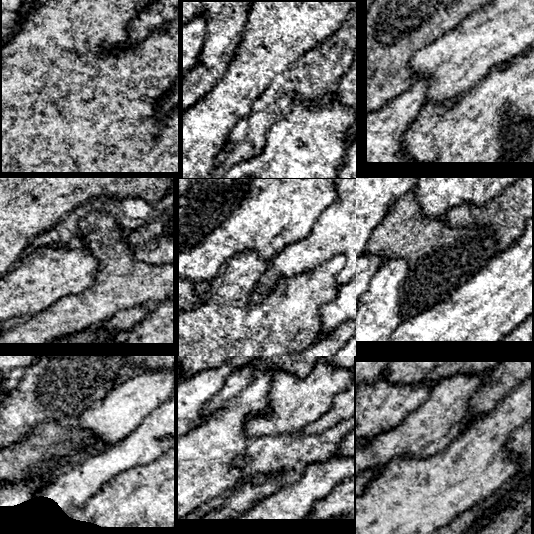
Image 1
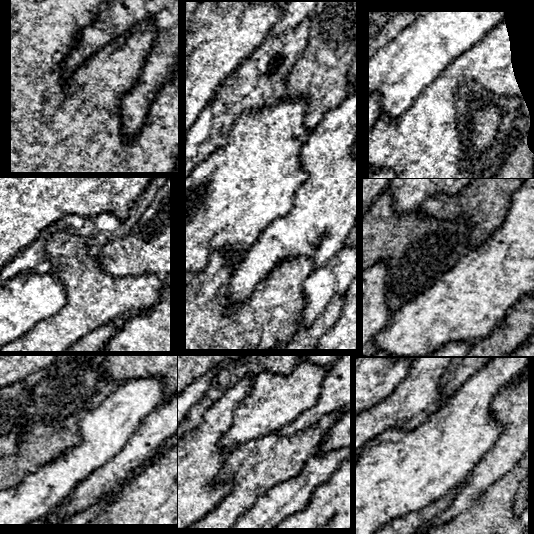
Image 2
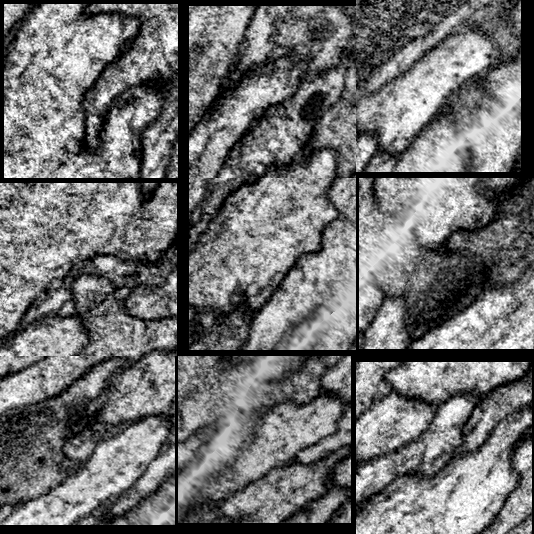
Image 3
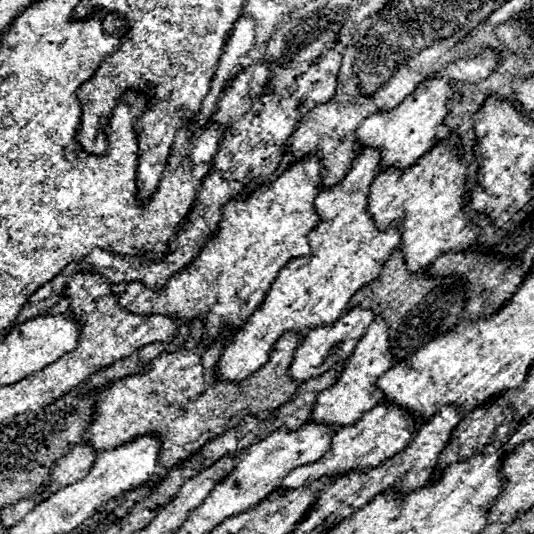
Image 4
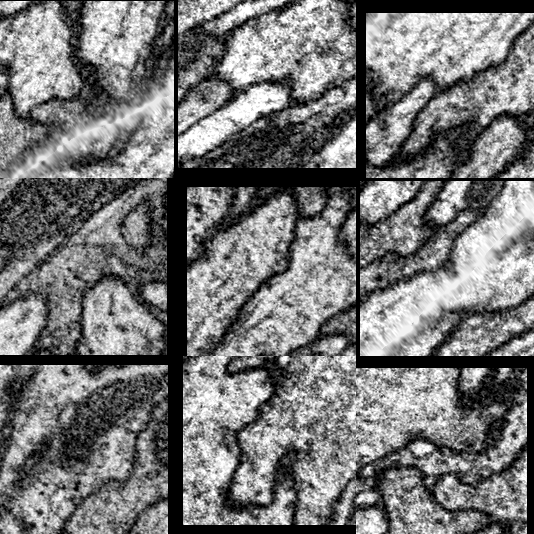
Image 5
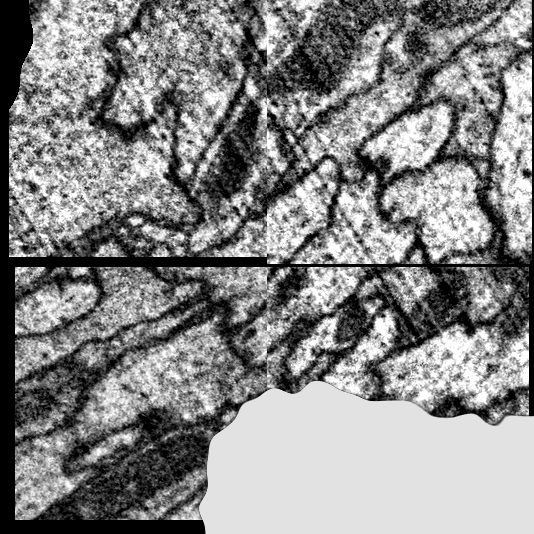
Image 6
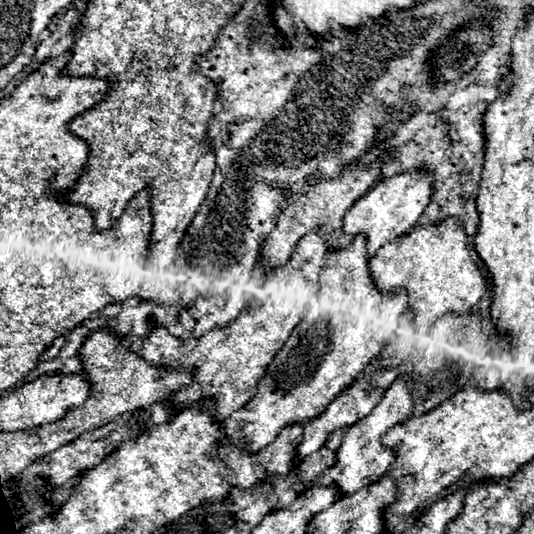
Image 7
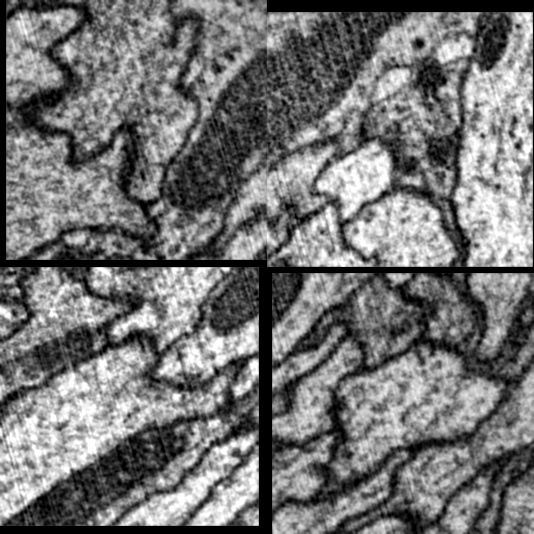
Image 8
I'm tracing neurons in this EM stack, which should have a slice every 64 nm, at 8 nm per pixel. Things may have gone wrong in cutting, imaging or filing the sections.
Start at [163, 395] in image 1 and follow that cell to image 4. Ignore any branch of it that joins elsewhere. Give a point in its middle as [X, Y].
[118, 471]

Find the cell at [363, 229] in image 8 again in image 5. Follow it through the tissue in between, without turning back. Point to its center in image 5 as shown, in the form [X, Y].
[35, 48]

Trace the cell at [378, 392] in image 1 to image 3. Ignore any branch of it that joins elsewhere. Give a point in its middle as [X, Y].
[392, 423]

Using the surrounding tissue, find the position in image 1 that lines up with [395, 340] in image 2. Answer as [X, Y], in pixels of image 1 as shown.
[392, 375]

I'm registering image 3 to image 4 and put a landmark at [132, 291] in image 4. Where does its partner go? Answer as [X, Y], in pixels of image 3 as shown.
[127, 300]

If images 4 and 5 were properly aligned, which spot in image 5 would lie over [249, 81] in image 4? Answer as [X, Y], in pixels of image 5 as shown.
[43, 450]

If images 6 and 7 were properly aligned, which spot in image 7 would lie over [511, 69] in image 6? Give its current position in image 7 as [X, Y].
[498, 116]

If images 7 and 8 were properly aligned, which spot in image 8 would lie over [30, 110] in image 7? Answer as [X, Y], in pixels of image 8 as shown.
[22, 33]

